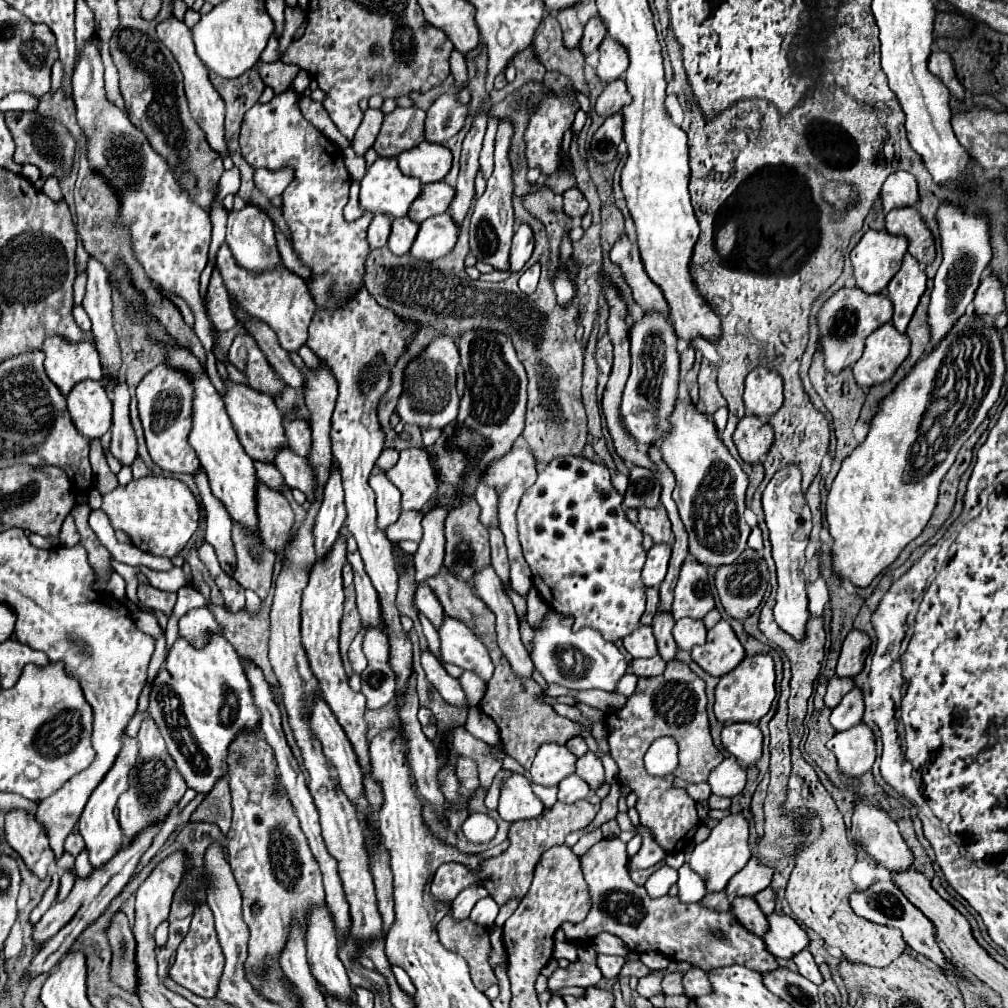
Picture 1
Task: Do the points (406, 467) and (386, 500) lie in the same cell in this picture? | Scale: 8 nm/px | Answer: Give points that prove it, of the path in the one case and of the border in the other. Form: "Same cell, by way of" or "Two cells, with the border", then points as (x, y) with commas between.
Two cells, with the border (386, 473), (387, 478), (389, 478), (389, 480), (393, 482), (393, 484), (400, 490), (400, 493), (402, 494), (402, 511)

